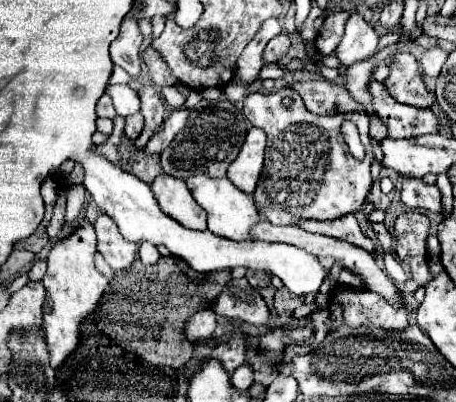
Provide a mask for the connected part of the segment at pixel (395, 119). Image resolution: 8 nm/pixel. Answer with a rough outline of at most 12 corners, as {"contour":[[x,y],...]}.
{"contour":[[371,81],[375,113],[393,139],[439,133],[433,109],[397,103]]}

